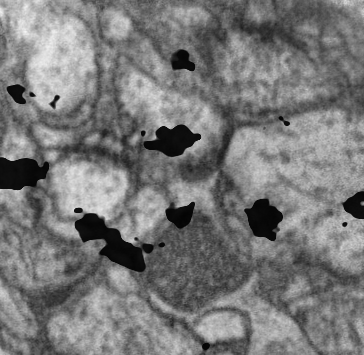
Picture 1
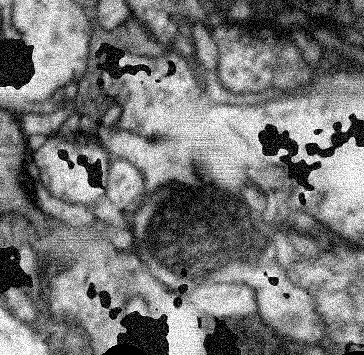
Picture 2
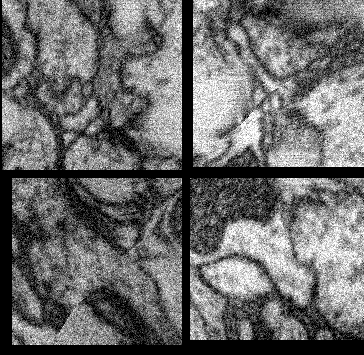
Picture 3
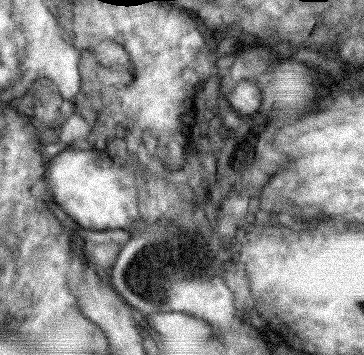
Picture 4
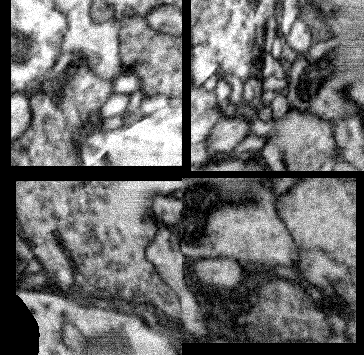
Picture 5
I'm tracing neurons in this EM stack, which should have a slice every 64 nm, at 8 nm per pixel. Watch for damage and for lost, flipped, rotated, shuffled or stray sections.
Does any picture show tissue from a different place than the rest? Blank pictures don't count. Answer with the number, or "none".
none

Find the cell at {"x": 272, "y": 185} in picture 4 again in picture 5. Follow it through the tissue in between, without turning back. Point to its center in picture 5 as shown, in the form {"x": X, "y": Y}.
{"x": 351, "y": 136}

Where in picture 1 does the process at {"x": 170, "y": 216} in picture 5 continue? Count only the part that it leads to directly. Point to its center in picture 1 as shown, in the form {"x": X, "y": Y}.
{"x": 122, "y": 280}

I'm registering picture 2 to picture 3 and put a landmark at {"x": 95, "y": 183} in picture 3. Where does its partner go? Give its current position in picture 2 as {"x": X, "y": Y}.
{"x": 69, "y": 186}

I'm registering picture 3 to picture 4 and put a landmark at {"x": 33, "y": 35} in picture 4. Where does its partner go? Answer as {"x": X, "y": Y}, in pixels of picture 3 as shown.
{"x": 52, "y": 25}

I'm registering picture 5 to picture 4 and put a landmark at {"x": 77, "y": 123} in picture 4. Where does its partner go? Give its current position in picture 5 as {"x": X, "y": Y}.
{"x": 109, "y": 101}

